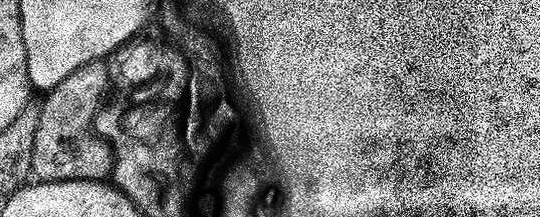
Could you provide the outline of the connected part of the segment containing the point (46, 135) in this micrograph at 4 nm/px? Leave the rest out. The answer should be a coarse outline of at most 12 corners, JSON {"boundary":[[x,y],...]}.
{"boundary":[[100,60],[44,94],[32,176],[105,181],[113,150],[95,132],[110,85]]}

